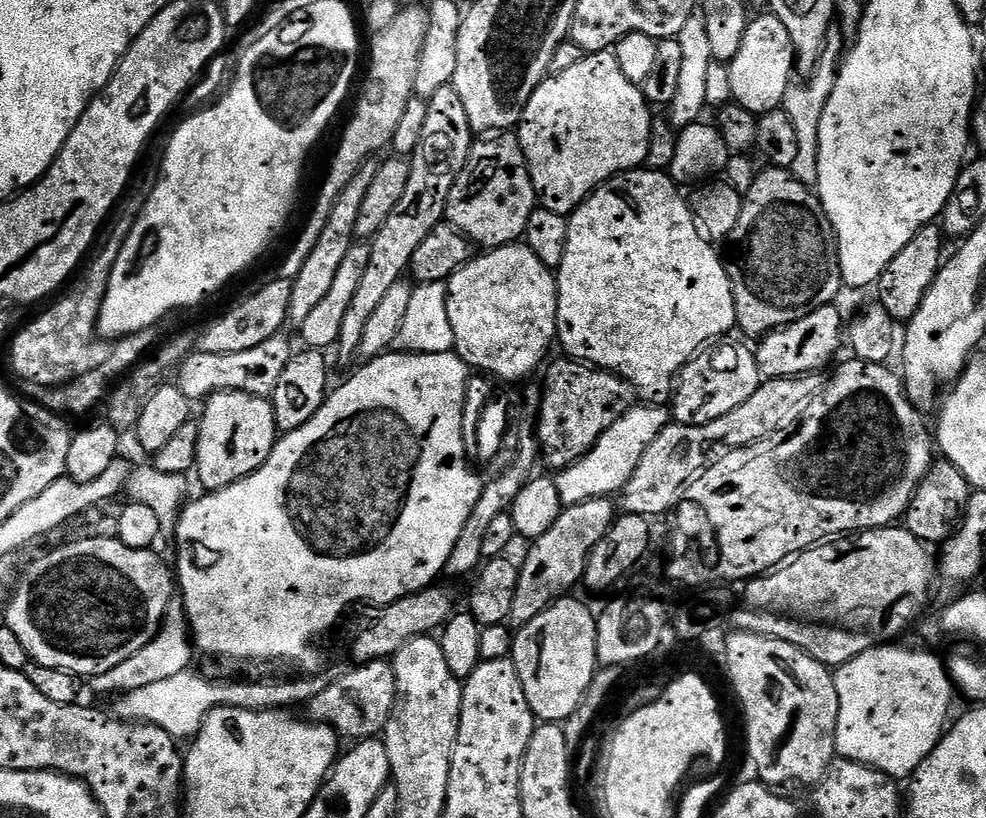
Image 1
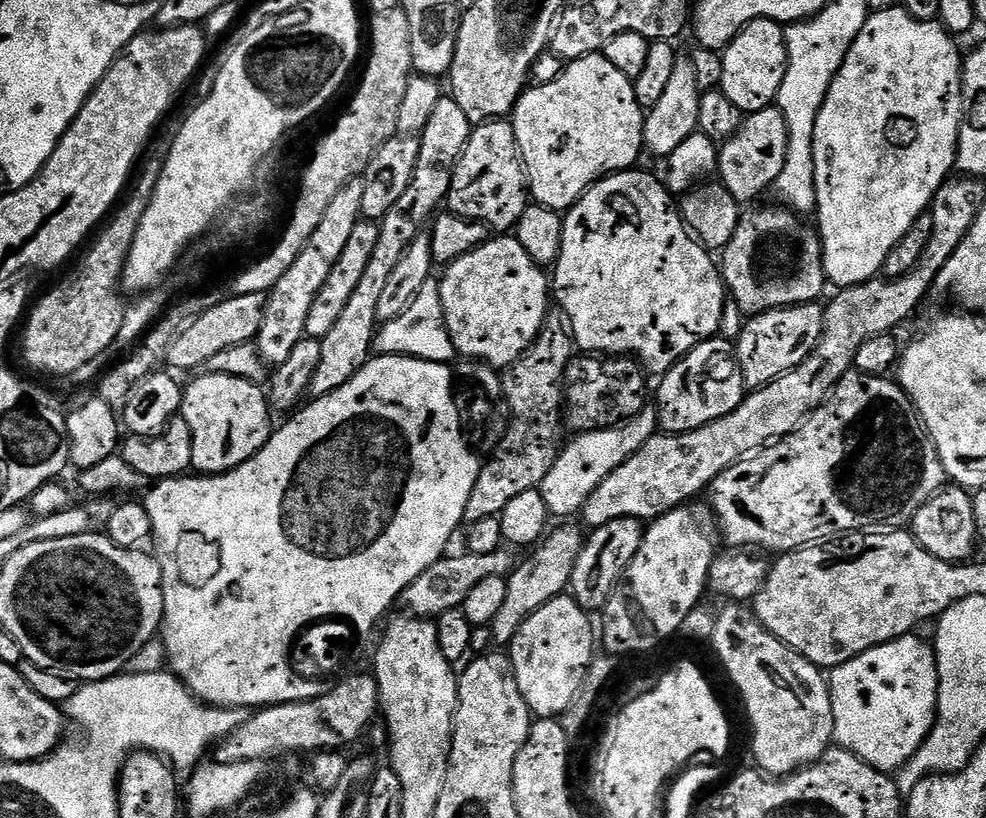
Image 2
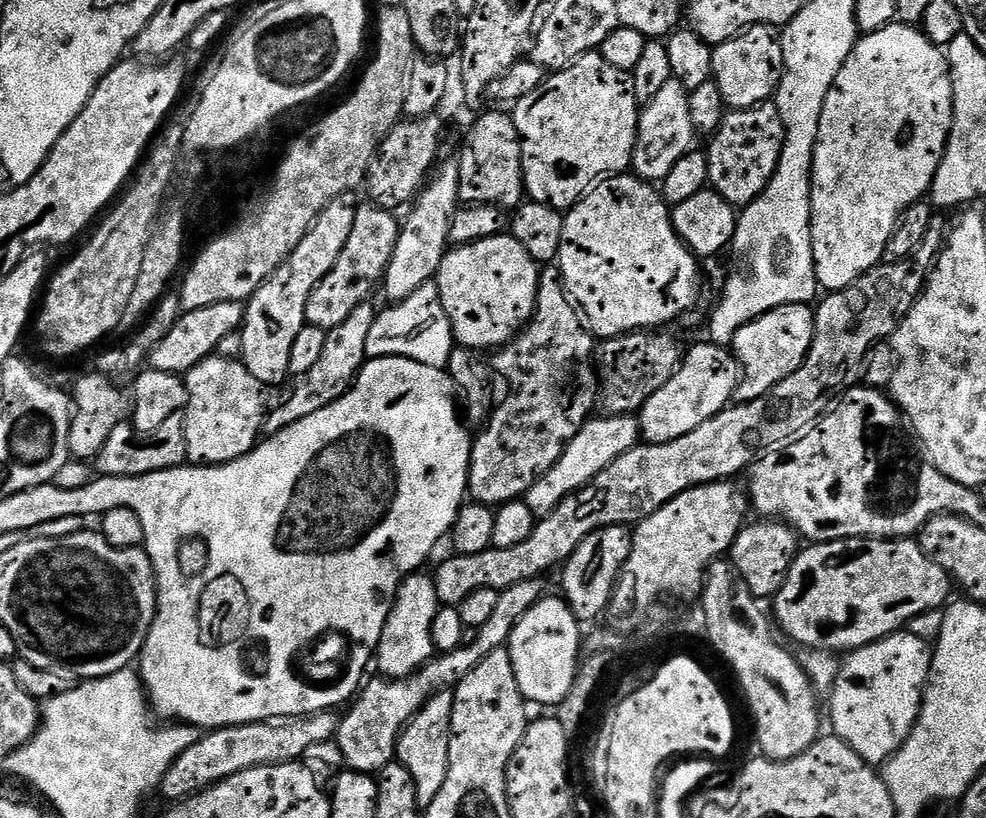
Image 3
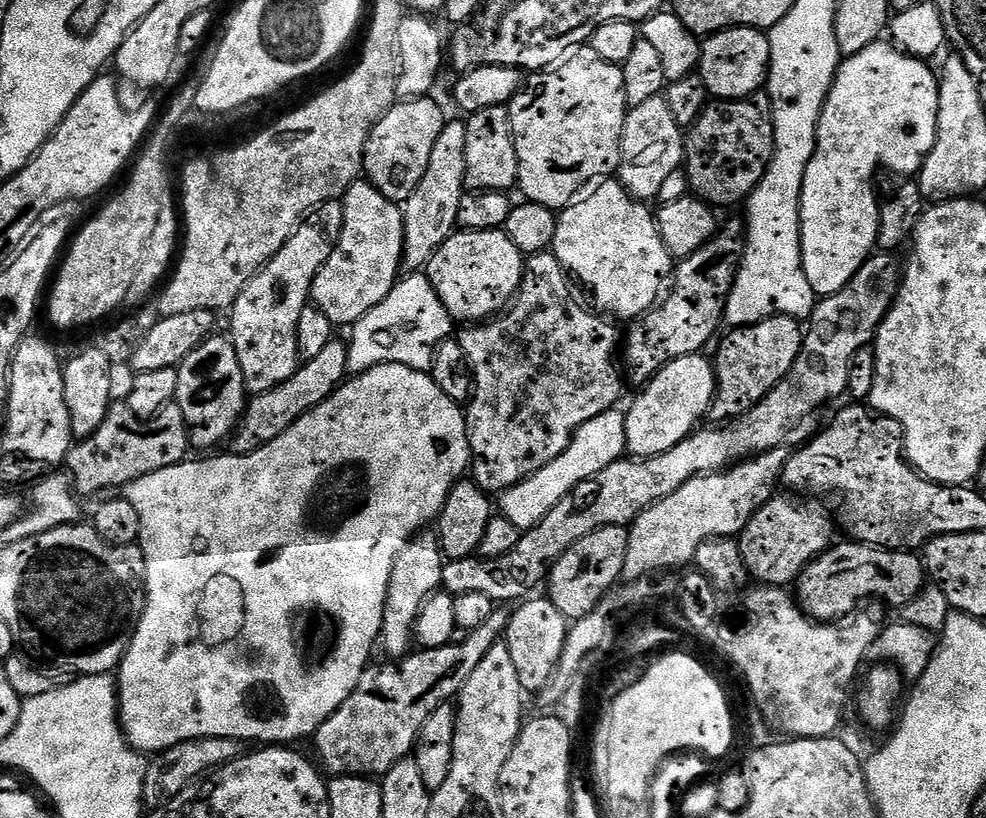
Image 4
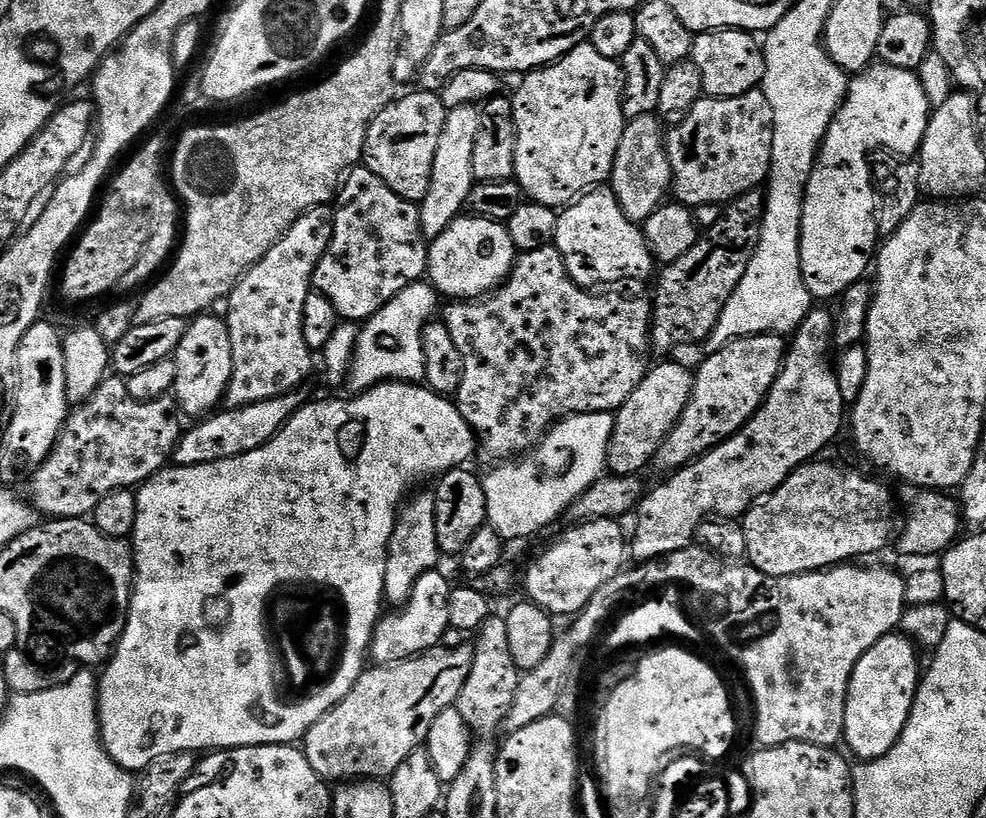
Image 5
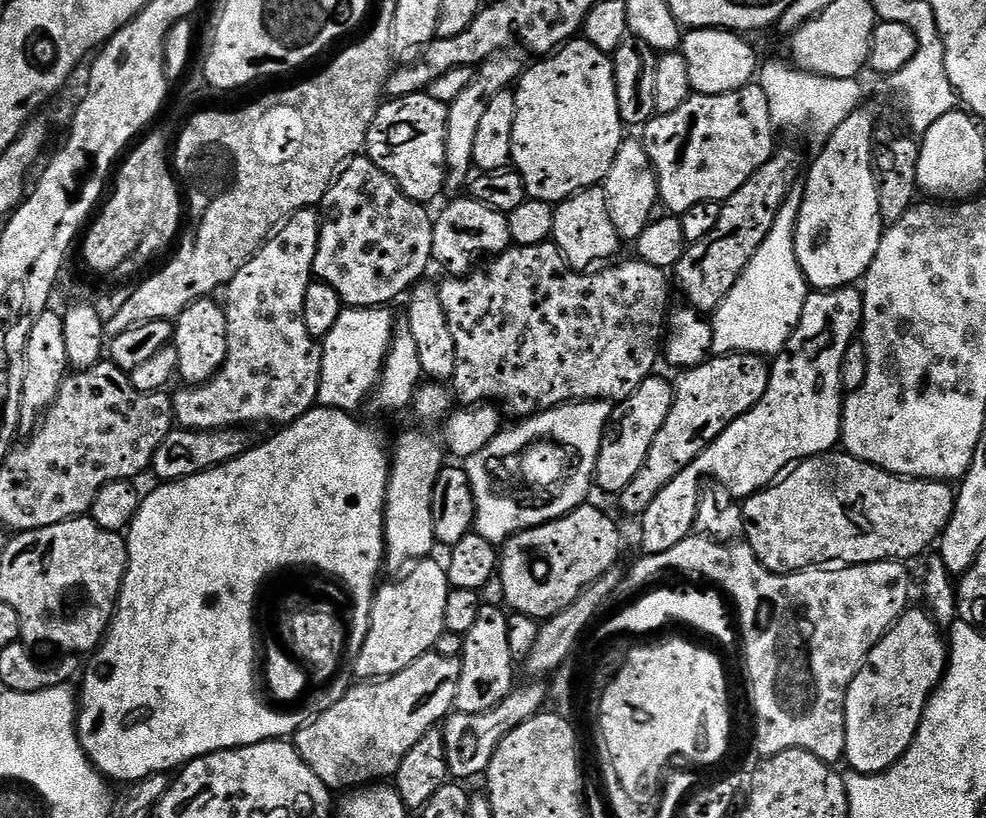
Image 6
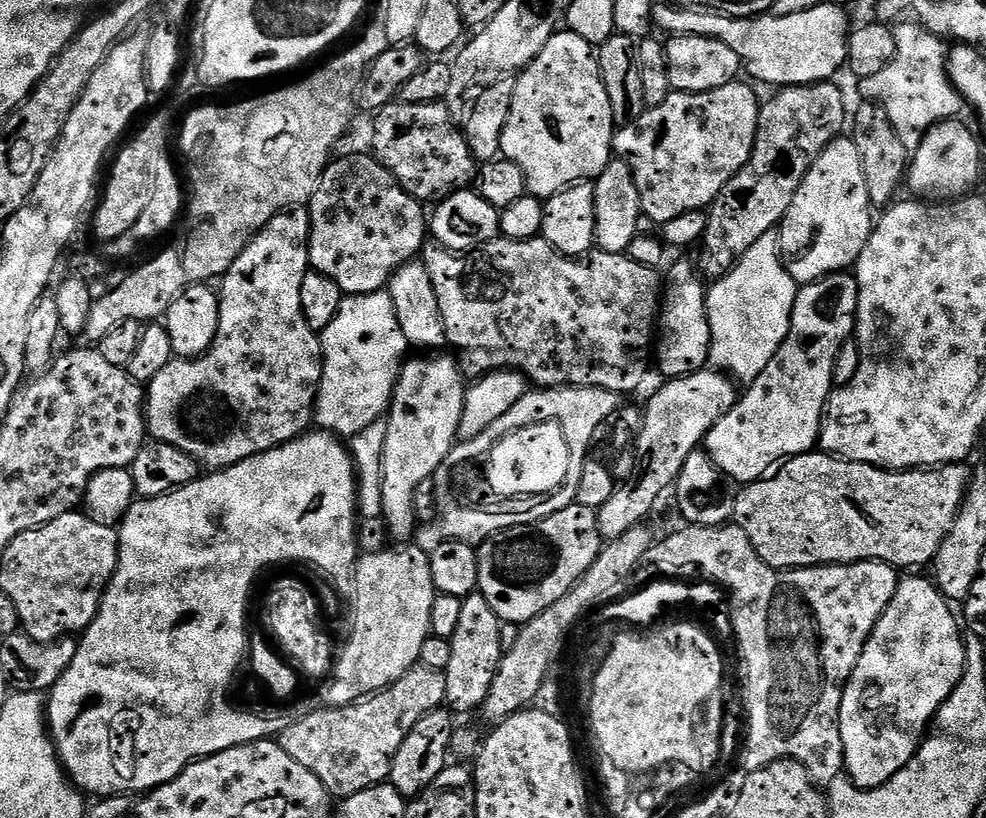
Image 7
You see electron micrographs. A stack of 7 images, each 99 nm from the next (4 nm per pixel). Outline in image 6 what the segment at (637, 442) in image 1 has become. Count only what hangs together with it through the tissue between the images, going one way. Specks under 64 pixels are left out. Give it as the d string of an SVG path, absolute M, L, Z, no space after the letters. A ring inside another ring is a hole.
M582 400L562 404L558 408L521 419L513 423L516 424L513 428L505 427L482 450L478 450L478 454L467 457L462 467L468 475L476 503L475 532L492 544L500 546L511 536L517 536L527 528L549 524L551 520L566 516L585 503L589 499L588 491L593 491L594 488L598 450L612 409L613 405L606 400ZM538 436L545 436L567 452L567 471L559 483L549 487L543 481L512 481L494 476L493 470L489 468L491 459L506 450L517 449L525 441Z

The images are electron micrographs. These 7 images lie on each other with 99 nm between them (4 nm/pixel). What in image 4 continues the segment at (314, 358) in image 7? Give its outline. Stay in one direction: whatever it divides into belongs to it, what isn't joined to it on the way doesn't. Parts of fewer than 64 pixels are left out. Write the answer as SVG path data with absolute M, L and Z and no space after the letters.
M327 200L297 228L296 233L286 242L286 246L282 246L282 250L278 250L278 254L274 254L270 263L265 268L261 268L260 273L245 286L242 294L238 294L238 298L232 303L230 339L238 354L244 386L249 393L274 390L274 386L289 380L300 367L302 361L298 350L298 317L301 316L304 308L309 307L314 278L318 274L318 270L322 270L322 266L326 266L326 258L330 258L330 254L334 254L334 246L338 246L338 238L341 234L342 206L340 200Z

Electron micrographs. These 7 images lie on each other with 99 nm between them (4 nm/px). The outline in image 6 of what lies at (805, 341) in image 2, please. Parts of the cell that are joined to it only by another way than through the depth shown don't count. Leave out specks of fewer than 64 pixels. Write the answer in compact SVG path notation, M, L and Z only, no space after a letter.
M729 352L726 356L713 355L696 368L686 368L674 380L670 414L658 438L646 454L644 468L634 474L630 486L618 494L620 508L628 516L639 518L644 515L646 506L654 502L658 490L673 480L685 466L694 462L710 442L714 442L742 414L746 414L760 401L768 389L770 364L763 356L754 356L750 352Z

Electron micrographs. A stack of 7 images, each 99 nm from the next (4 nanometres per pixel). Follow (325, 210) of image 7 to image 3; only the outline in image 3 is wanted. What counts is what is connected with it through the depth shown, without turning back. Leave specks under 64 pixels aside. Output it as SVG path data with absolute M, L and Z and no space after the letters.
M371 202L361 203L358 214L354 214L350 239L346 241L338 262L334 262L334 270L330 270L330 274L326 274L326 278L314 286L310 302L306 302L307 323L325 330L342 326L354 306L365 303L371 297L368 295L381 287L400 233L401 221L392 216L395 215L387 208L380 208Z

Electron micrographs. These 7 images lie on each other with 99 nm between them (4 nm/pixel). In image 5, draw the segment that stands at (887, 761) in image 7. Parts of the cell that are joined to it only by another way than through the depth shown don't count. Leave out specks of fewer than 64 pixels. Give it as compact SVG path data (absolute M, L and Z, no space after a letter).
M903 634L884 636L878 642L874 642L874 646L870 646L870 650L866 650L866 654L862 654L858 666L854 666L854 674L850 678L848 687L843 743L848 744L849 750L857 756L855 758L857 761L867 762L882 758L882 754L886 754L886 750L890 750L890 746L894 746L894 742L898 742L898 738L910 718L916 691L920 689L922 664L920 668L920 660L916 657L916 652L918 653L917 645L907 636Z

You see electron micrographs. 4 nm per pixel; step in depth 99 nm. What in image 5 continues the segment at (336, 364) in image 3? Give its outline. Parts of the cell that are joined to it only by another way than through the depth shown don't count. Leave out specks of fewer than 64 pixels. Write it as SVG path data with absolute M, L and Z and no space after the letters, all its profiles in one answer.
M299 391L288 392L285 396L278 398L270 398L266 402L254 402L250 406L242 406L241 408L225 407L223 410L217 410L207 418L201 419L192 429L185 431L180 438L180 447L176 449L176 453L171 458L171 463L177 468L185 468L186 466L202 466L210 462L222 462L226 458L238 458L242 454L250 454L250 450L258 450L258 446L262 446L266 442L270 442L276 435L284 429L287 422L296 411L302 407L301 393Z

